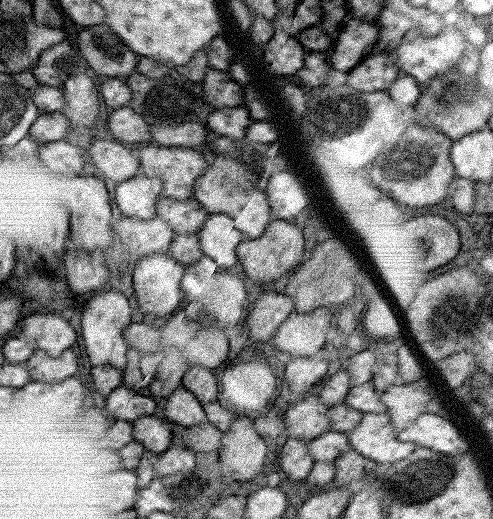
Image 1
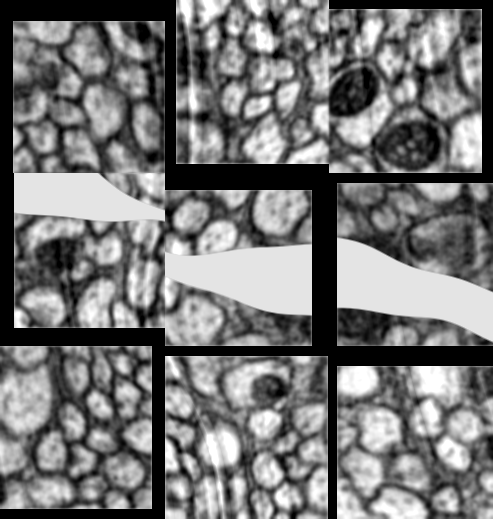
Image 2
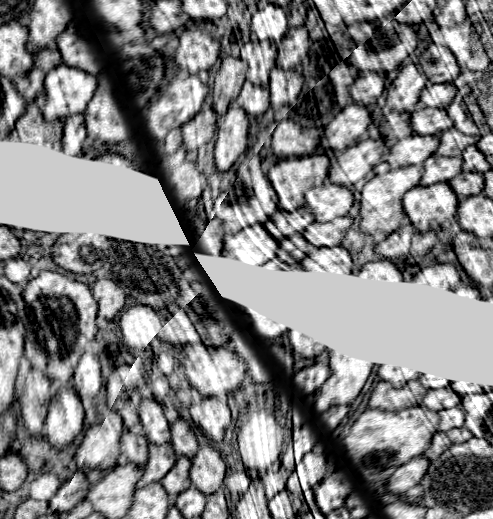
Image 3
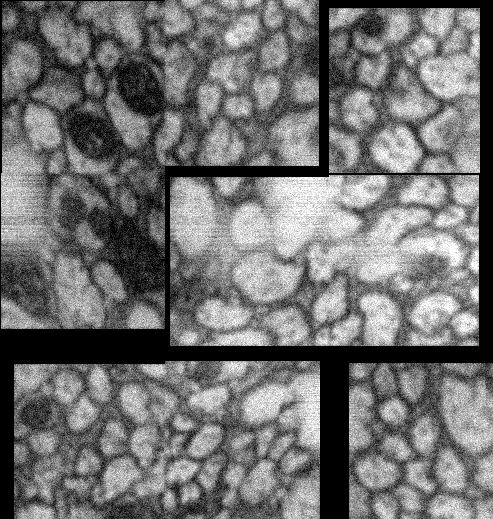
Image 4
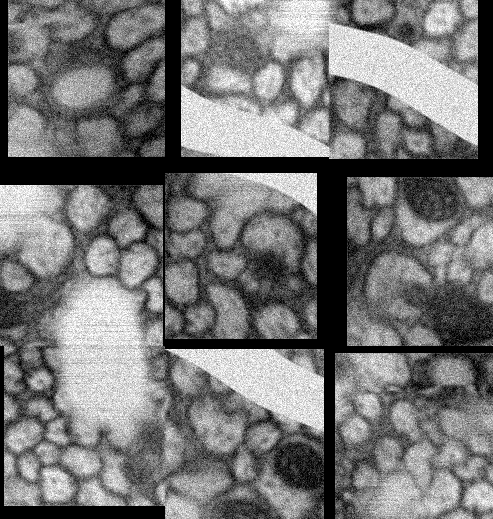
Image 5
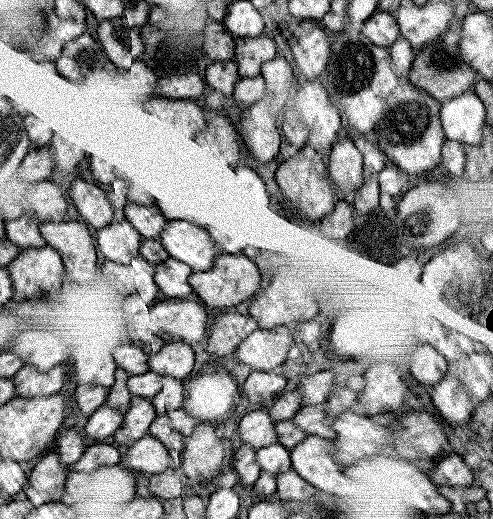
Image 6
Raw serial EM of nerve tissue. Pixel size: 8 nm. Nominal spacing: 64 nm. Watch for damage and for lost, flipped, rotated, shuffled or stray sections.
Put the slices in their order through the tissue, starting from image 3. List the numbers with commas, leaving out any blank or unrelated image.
3, 1, 6, 5, 4, 2

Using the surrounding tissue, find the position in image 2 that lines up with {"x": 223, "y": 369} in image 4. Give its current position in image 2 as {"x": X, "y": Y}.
{"x": 253, "y": 391}

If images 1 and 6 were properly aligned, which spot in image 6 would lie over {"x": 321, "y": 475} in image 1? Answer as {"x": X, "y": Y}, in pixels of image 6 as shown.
{"x": 267, "y": 483}

